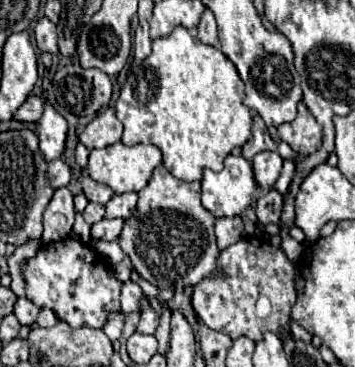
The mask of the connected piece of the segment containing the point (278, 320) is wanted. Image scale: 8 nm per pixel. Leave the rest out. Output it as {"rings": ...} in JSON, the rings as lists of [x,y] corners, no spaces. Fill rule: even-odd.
{"rings":[[[263,238],[239,240],[219,254],[217,270],[217,276],[207,276],[193,288],[191,304],[205,326],[227,334],[231,340],[247,336],[255,342],[261,340],[265,330],[273,330],[277,334],[281,328],[289,326],[291,306],[297,300],[293,288],[295,266],[281,248],[271,246],[269,240]],[[259,296],[267,296],[271,302],[271,314],[267,318],[259,318],[255,312]]]}

